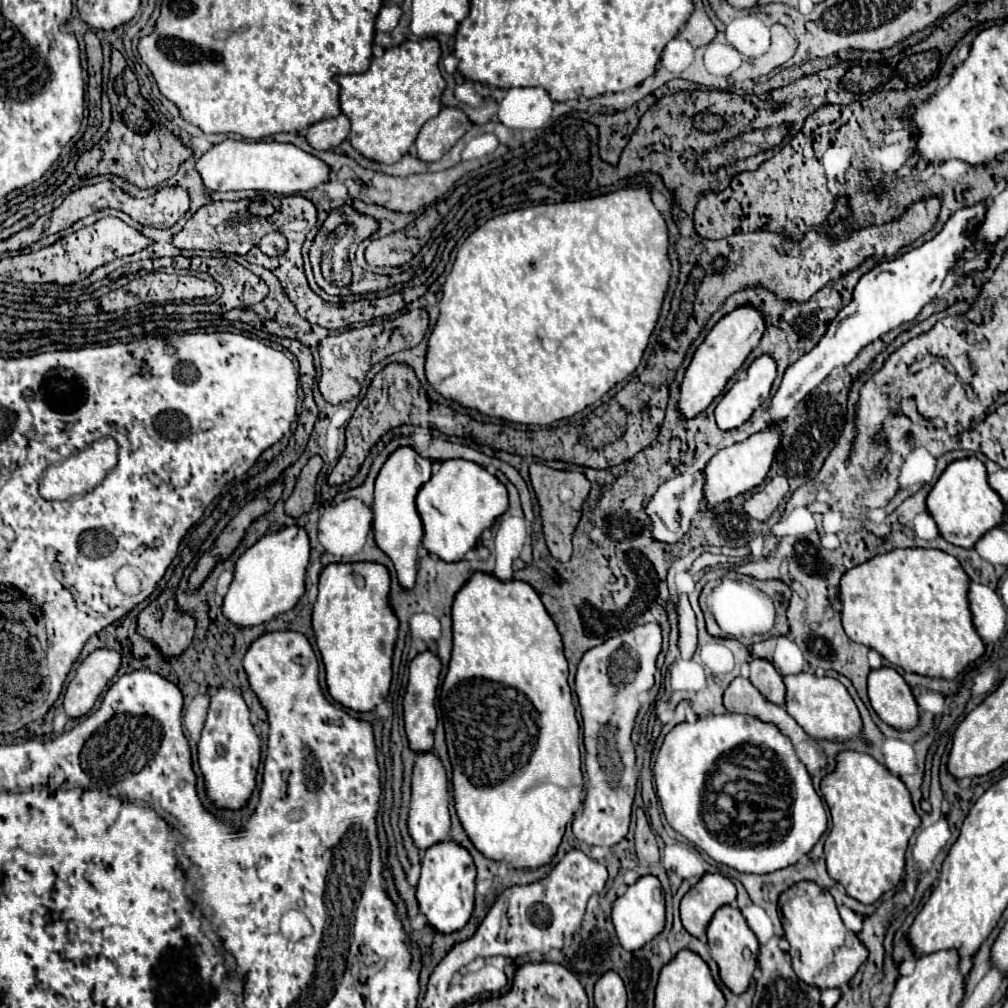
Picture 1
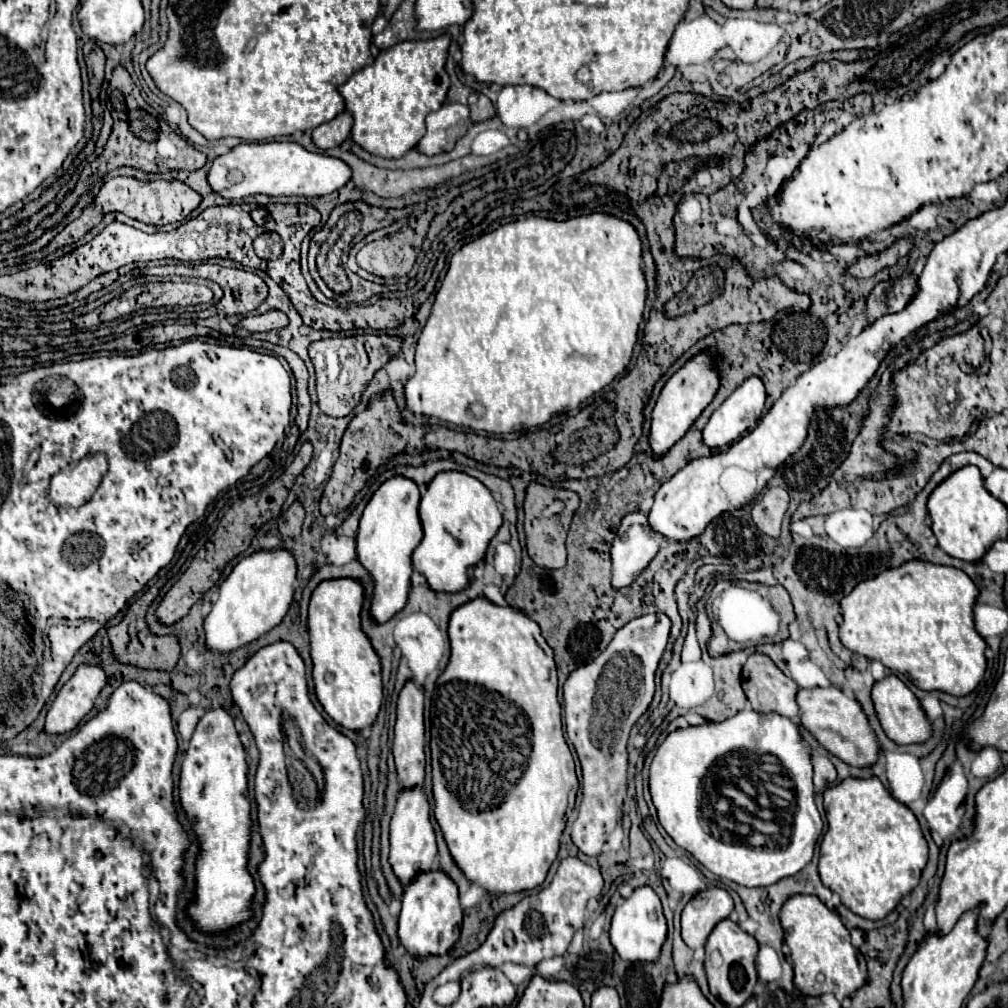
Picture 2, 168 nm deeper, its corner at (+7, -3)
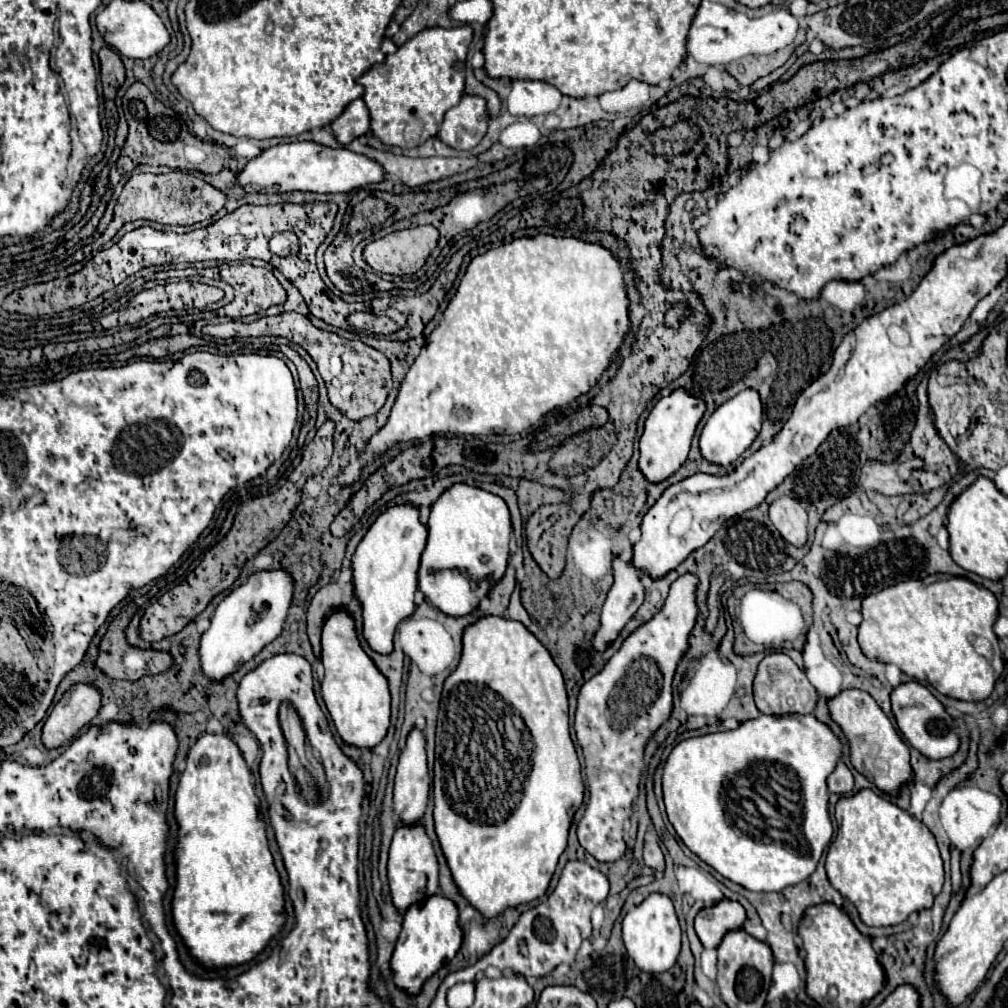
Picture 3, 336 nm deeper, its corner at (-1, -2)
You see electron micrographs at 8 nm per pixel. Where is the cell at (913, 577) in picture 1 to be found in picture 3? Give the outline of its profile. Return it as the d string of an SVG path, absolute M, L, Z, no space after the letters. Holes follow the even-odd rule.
M957 576L933 584L909 580L867 596L861 612L863 622L859 626L859 646L867 658L895 664L907 676L919 682L929 682L949 698L979 702L991 696L993 686L1003 672L1003 656L999 650L999 640L993 632L993 622L999 618L999 606L995 594L987 588Z

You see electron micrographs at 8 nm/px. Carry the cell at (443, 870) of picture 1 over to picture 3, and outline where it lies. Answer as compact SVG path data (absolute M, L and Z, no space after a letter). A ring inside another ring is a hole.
M435 894L421 904L411 906L403 916L403 930L395 942L395 950L389 962L393 984L409 996L417 996L425 984L441 966L445 966L451 958L455 958L463 932L457 922L457 906L447 900L443 894Z

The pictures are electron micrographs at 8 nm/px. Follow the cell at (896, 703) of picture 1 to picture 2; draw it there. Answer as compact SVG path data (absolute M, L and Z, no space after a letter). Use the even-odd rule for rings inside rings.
M887 675L885 679L877 681L873 685L871 699L875 705L875 713L879 717L879 723L891 741L895 741L899 745L909 745L909 743L923 743L929 739L931 723L927 721L917 697L897 675Z

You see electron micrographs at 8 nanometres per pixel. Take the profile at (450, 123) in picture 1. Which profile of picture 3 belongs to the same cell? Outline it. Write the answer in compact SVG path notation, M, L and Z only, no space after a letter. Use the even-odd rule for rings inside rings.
M463 96L461 102L447 110L439 130L441 142L457 150L475 148L489 126L487 102L481 96Z

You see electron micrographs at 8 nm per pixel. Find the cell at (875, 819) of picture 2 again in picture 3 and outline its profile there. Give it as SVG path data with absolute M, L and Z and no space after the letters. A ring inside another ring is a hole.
M861 790L855 796L843 796L835 808L837 836L829 846L825 868L831 886L847 900L855 904L861 920L867 926L893 926L909 918L911 912L919 912L933 906L935 896L943 888L943 860L939 856L933 834L923 822L909 816L893 802L877 796L873 790Z

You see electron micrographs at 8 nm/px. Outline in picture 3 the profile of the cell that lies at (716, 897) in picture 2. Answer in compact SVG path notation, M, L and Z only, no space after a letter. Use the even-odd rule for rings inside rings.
M721 900L719 904L705 908L695 918L695 932L701 944L709 948L717 948L723 936L731 930L743 928L745 922L745 908L739 902Z

